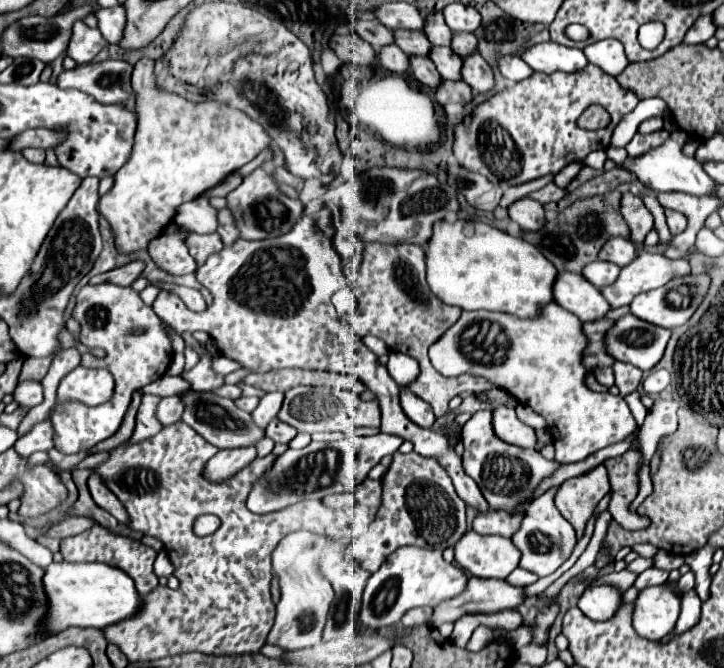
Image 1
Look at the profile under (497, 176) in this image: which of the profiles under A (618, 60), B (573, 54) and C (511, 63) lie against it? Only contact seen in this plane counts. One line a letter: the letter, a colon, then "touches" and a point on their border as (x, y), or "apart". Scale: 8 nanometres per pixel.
A: touches (602, 69)
B: touches (560, 71)
C: touches (522, 80)

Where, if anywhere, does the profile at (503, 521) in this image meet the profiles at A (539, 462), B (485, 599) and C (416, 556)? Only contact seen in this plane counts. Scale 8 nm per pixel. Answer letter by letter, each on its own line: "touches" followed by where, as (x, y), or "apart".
A: touches (506, 512)
B: apart
C: apart

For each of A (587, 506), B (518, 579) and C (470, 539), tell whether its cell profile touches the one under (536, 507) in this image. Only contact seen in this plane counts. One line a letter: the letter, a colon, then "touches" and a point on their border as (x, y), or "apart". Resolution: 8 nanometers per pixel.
A: touches (564, 516)
B: touches (529, 571)
C: touches (518, 549)

